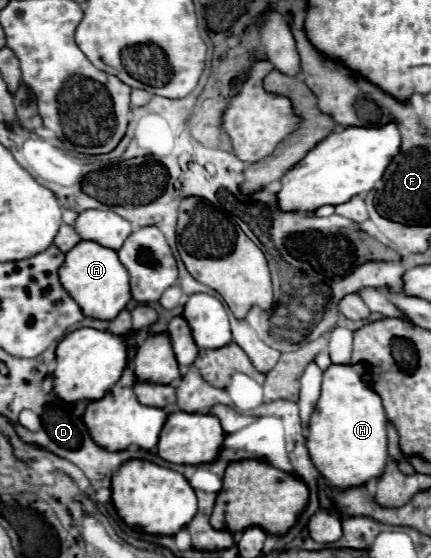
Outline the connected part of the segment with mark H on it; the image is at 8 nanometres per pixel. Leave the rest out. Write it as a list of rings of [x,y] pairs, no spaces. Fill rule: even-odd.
[[[366,361],[348,365],[330,365],[324,371],[322,397],[310,417],[306,445],[312,463],[324,481],[338,489],[364,485],[372,477],[380,477],[388,463],[386,449],[386,413],[380,395],[372,389],[372,381],[364,377],[370,373]]]

